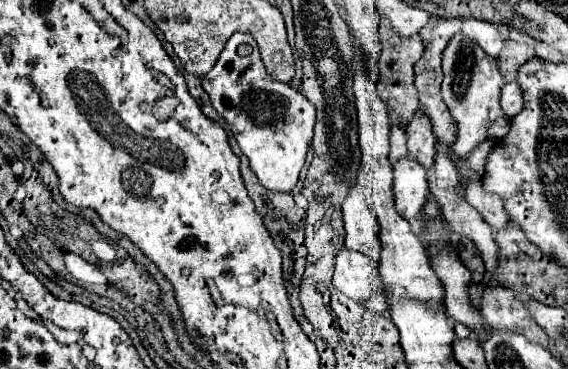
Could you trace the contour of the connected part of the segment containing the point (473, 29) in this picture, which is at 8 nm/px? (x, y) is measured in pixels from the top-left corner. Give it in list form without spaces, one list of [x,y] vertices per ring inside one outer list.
[[[467,17],[461,23],[461,31],[467,37],[473,37],[473,41],[477,41],[481,45],[481,49],[485,49],[485,53],[489,53],[495,59],[499,57],[499,53],[501,53],[501,49],[505,45],[505,41],[499,35],[497,25],[487,23],[487,21],[479,21],[479,19]]]

